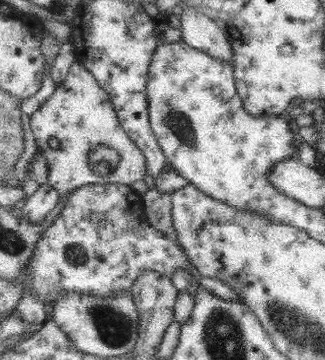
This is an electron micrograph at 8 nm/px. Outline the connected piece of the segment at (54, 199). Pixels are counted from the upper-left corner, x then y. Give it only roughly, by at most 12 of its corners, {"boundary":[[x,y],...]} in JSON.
{"boundary":[[41,185],[20,214],[32,223],[51,219],[61,202],[59,191]]}

